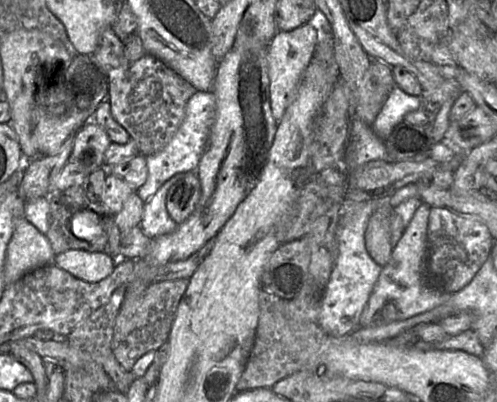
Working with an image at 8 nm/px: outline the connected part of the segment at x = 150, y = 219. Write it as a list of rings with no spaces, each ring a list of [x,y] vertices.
[[[182,173],[176,174],[167,180],[157,192],[144,203],[143,216],[140,227],[149,238],[173,232],[177,223],[171,218],[166,208],[166,195],[170,187],[177,181]]]

